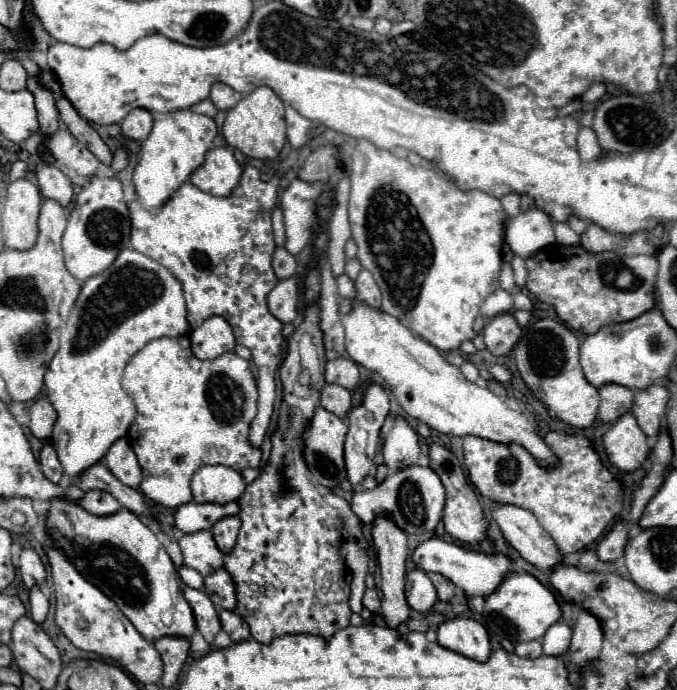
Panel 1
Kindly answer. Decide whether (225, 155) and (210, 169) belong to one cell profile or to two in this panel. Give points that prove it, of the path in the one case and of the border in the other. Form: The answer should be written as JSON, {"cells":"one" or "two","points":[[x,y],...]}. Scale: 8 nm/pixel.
{"cells":"one","points":[[209,159]]}

